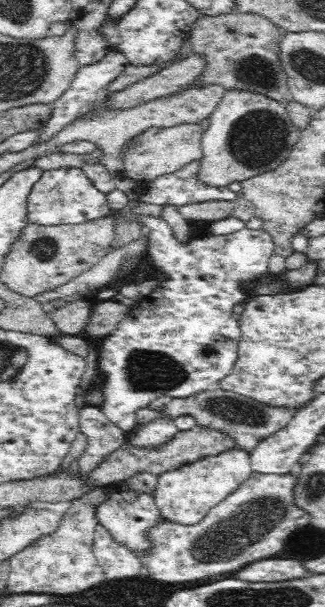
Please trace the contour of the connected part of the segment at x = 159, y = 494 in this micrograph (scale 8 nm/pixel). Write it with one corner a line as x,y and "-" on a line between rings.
235,446
159,474
152,494
163,520
189,526
199,522
213,506
237,490
253,471
250,452
243,446

